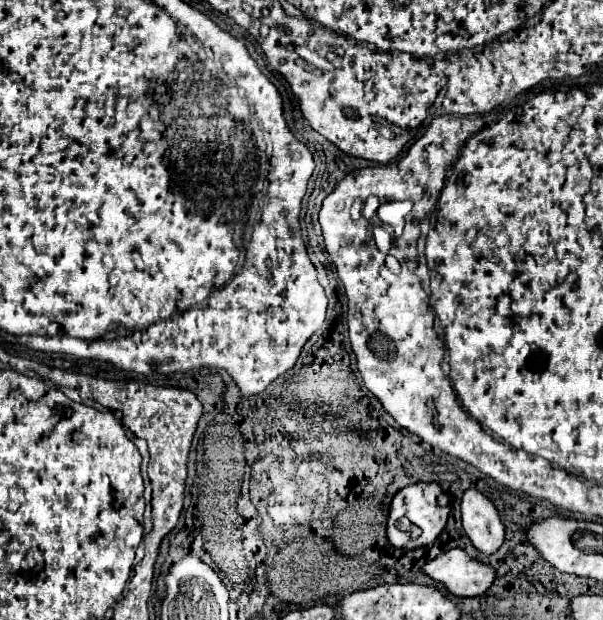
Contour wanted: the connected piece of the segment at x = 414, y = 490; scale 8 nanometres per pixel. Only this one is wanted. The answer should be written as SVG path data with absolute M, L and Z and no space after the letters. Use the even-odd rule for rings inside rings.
M414 483L408 485L404 489L400 489L394 499L392 499L392 507L390 507L390 517L388 517L388 539L394 547L408 547L408 549L416 549L416 547L424 547L430 545L446 527L446 519L452 511L452 497L448 491L444 491L438 483ZM400 517L408 517L414 525L418 525L422 529L422 535L418 539L410 539L408 531L400 531L396 527L396 521Z

